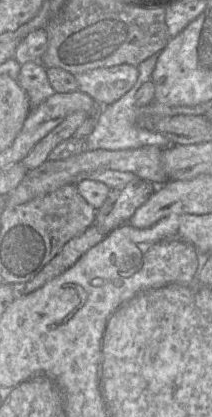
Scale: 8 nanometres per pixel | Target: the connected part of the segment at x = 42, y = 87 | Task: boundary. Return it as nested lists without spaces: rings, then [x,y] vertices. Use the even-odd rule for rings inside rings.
[[[39,62],[22,64],[16,81],[28,97],[30,110],[55,93],[49,83],[46,68]]]

